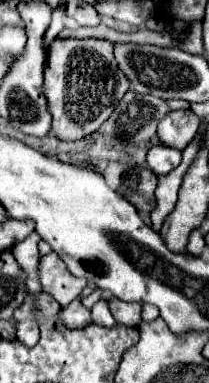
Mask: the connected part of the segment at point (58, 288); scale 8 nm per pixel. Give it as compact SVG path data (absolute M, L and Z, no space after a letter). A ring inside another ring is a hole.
M54 251L40 257L38 275L40 275L42 289L48 291L62 307L72 303L80 295L80 291L88 285L86 279L78 279L74 275L68 275L64 261Z

